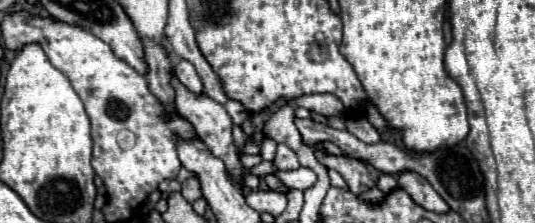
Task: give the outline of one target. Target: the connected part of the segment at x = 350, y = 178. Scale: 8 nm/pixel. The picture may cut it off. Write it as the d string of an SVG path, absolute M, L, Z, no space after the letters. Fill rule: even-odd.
M316 151L316 157L318 157L318 161L322 165L326 165L330 169L336 169L344 177L344 181L348 183L348 187L350 187L350 191L354 195L364 193L364 191L368 191L368 189L372 189L376 185L376 181L372 179L368 167L362 161L358 161L358 159L326 155L322 151Z

